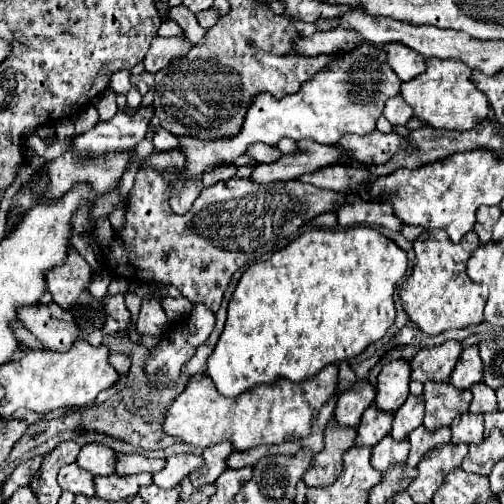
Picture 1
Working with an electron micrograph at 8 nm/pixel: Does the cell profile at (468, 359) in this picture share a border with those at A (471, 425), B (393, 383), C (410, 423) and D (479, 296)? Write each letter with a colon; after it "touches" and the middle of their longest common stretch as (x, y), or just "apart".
A: apart
B: apart
C: apart
D: apart

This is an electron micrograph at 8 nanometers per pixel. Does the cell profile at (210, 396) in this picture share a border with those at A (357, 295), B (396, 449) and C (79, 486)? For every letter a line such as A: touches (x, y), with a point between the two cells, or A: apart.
A: touches (263, 384)
B: apart
C: apart

